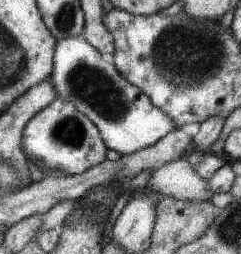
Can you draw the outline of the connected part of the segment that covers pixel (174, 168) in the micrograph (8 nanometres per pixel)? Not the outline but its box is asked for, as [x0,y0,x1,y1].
[146,158,212,203]

